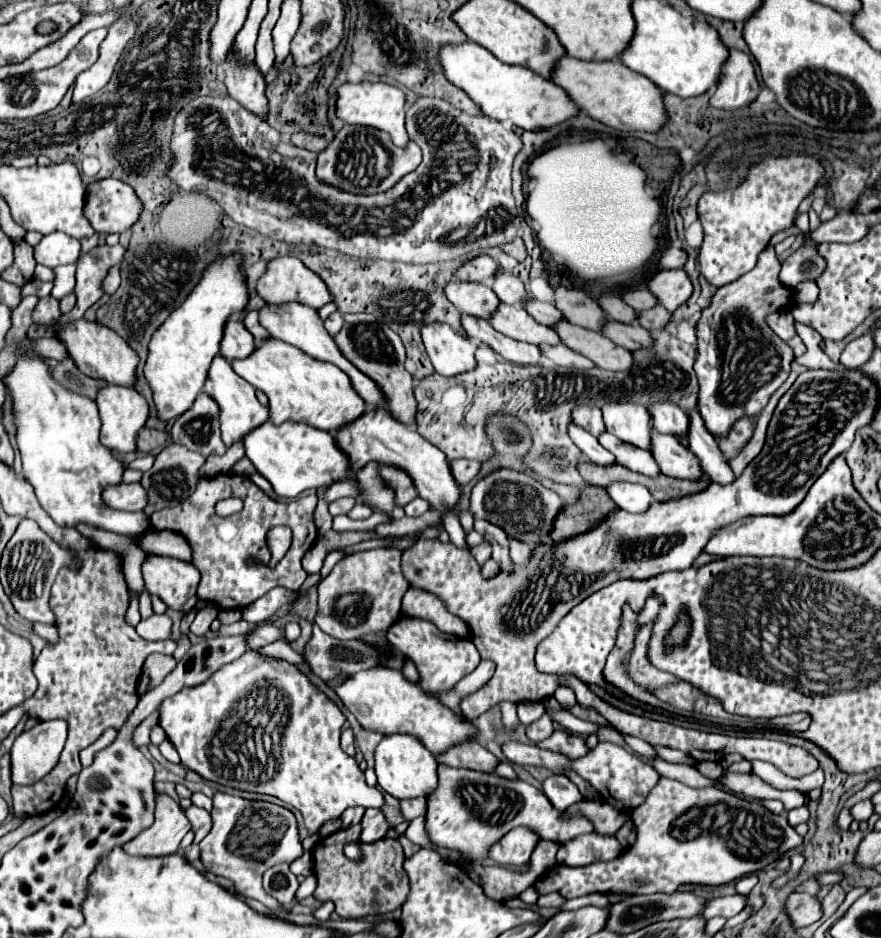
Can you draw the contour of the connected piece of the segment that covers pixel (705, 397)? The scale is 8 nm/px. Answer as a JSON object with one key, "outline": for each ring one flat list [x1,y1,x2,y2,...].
{"outline":[[771,245,765,247,765,251,761,251,761,255,759,255,759,259,757,259,757,265,755,265,747,275,739,277,739,279,733,281,733,283,727,283,727,285,723,285,723,287,719,287,719,289,715,291,715,295,711,297,709,307,705,307,705,309,701,311,701,319,697,321,697,361,695,361,695,373,697,373,697,379,699,379,699,387,701,387,697,407,699,407,699,413,703,415,705,427,707,427,709,433,715,435,715,437,727,435,727,431,731,429,731,423,735,423,735,419,739,419,739,417,743,417,743,415,759,415,759,411,767,405,767,401,769,401,769,397,773,395,773,391,775,391,775,389,787,379,787,375,789,375,789,369,791,369,789,365,791,365,791,361,793,361,793,351,791,351,791,347,789,347,785,341,781,341,781,339,767,327,767,323,765,323,765,317,767,317,769,313,773,313,773,311,777,311,777,309,781,309,781,307,789,307,789,305,783,305,783,303,785,303,783,299,793,299,793,291,787,289,787,287,783,287,783,285,779,283,779,267,781,267,781,263,777,261,777,255,775,255,773,247,771,247]]}

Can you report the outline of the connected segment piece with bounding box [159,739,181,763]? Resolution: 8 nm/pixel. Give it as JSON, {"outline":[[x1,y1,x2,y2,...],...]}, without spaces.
{"outline":[[165,739,165,741,159,745,159,751,161,751,161,755,163,755,167,761,171,761,171,763,181,763,181,761,179,761,179,755,177,755,177,751,175,751,175,747,173,747,173,743,171,743,169,739]]}

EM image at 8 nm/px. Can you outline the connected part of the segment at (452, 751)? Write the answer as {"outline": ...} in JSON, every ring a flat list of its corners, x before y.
{"outline":[[477,741,453,745,447,751,435,755,435,759,441,765,465,767,465,769,475,769,475,771,485,771,485,773,493,773,495,765,499,763,497,757,489,753,487,749,483,749]]}

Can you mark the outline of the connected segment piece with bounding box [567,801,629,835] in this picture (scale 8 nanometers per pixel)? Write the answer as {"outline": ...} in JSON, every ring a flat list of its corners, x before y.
{"outline":[[581,801,581,803,575,803,575,805,569,807,567,815,573,817,575,813,583,815,585,819,591,819,597,833,609,833,609,835,615,835,629,821,629,813,615,809,607,801]]}

